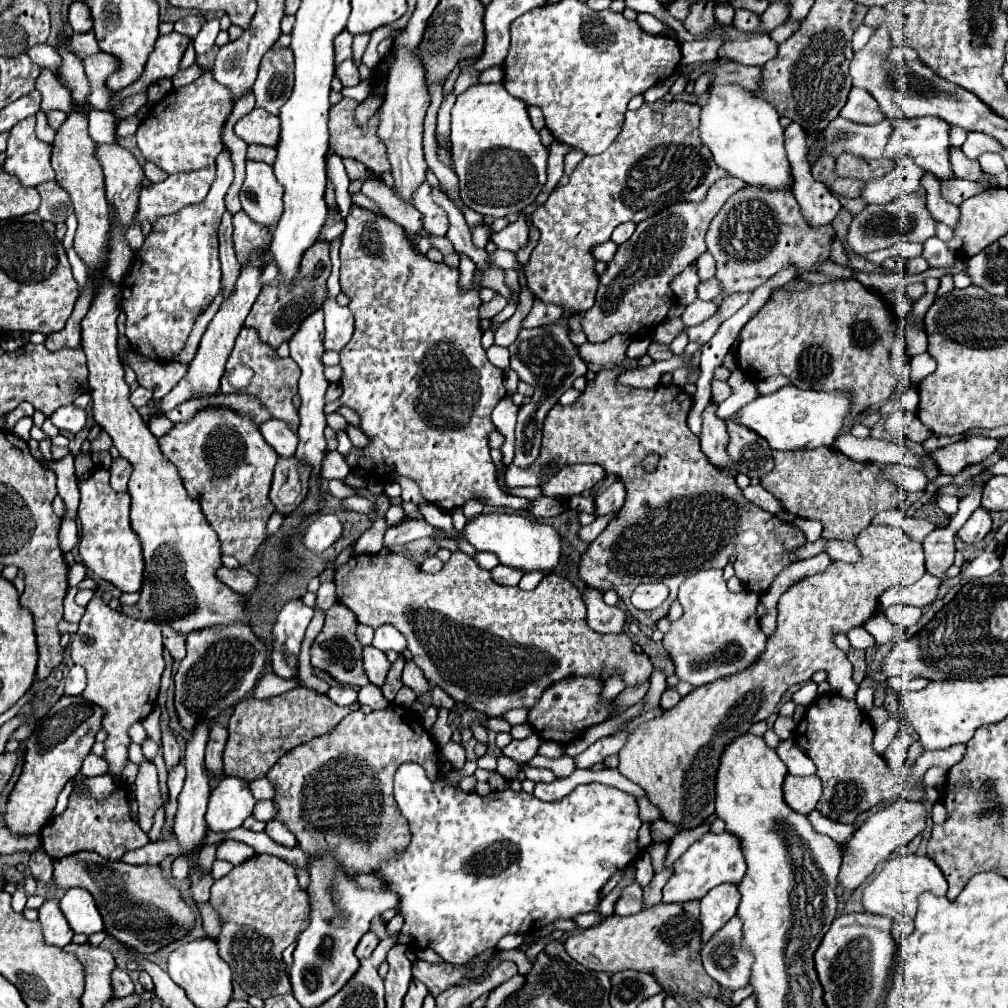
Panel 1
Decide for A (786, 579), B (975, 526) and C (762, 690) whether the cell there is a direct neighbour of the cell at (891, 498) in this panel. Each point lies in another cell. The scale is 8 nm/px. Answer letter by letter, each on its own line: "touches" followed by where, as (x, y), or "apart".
A: touches (810, 557)
B: apart
C: touches (860, 531)

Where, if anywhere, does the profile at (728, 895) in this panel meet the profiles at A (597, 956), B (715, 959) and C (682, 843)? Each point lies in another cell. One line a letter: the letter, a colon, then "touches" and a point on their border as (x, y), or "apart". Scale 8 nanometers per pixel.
A: touches (700, 922)
B: touches (719, 930)
C: apart

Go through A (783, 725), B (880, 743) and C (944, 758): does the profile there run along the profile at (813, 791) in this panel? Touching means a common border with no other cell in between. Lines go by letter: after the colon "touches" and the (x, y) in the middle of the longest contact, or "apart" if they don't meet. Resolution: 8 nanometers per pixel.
A: apart
B: apart
C: touches (821, 789)

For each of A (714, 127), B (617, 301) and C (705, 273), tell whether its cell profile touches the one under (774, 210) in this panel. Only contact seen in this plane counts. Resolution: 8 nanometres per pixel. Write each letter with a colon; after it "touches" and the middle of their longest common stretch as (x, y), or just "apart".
A: touches (781, 189)
B: touches (718, 212)
C: touches (713, 260)

